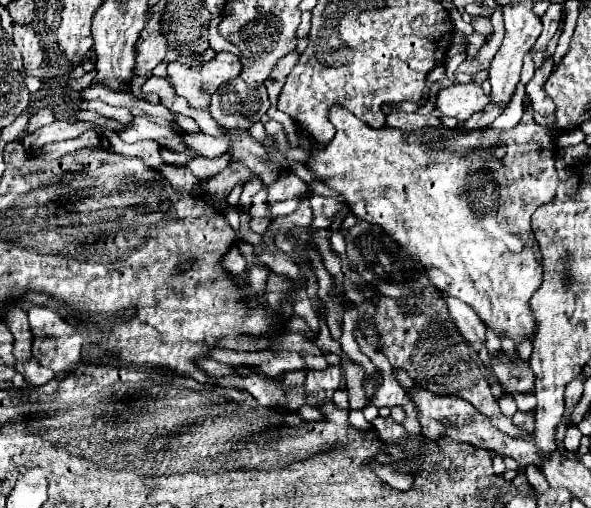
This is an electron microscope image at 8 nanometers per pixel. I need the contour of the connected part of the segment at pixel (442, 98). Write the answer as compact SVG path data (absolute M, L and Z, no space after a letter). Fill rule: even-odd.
M452 85L438 93L438 109L446 117L466 121L470 115L482 111L490 103L490 97L478 85Z

